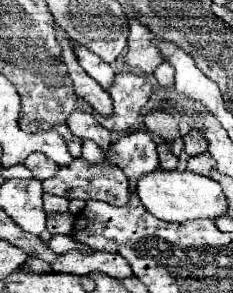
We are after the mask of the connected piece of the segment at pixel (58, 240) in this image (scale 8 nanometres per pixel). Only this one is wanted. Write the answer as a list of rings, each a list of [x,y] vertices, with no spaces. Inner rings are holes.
[[[54,235],[52,241],[48,243],[48,247],[56,253],[64,253],[64,251],[72,251],[72,249],[78,249],[78,251],[84,251],[84,253],[90,253],[88,247],[80,247],[80,243],[76,243],[72,237],[68,235]]]

